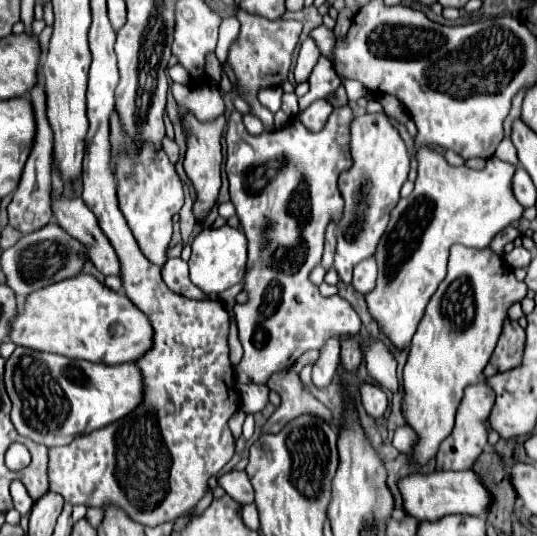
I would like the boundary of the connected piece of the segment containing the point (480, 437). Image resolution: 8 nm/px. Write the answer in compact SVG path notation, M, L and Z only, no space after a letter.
M477 382L477 384L471 384L465 388L465 396L463 396L457 416L455 416L455 428L453 428L451 436L447 436L447 440L443 440L443 444L439 446L437 470L465 470L465 468L473 466L473 462L479 458L479 454L487 446L487 430L485 430L483 422L489 418L493 402L495 402L495 392L491 386Z

